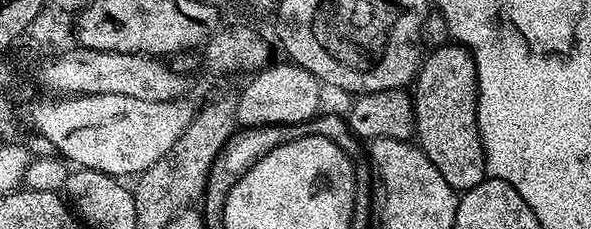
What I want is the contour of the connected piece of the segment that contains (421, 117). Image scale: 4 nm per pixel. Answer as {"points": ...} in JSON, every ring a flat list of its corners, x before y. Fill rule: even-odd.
{"points":[[450,42,430,51,417,69,415,81,415,140,435,162,447,186,464,194,487,179,485,151,477,125,477,71,468,48]]}

